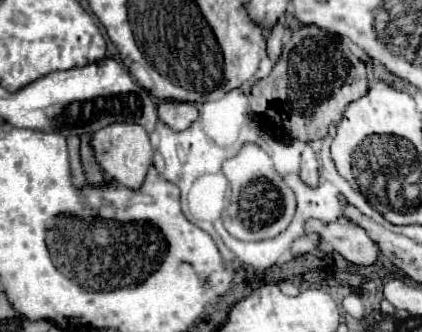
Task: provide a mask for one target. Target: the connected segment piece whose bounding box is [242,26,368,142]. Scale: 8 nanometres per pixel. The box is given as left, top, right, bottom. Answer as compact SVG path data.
M304 26L302 30L292 32L270 76L254 82L254 88L246 86L242 90L250 98L250 110L254 114L266 114L290 136L308 142L324 138L330 126L342 120L348 102L354 102L368 92L368 74L364 62L346 52L338 36L324 32L318 26Z

